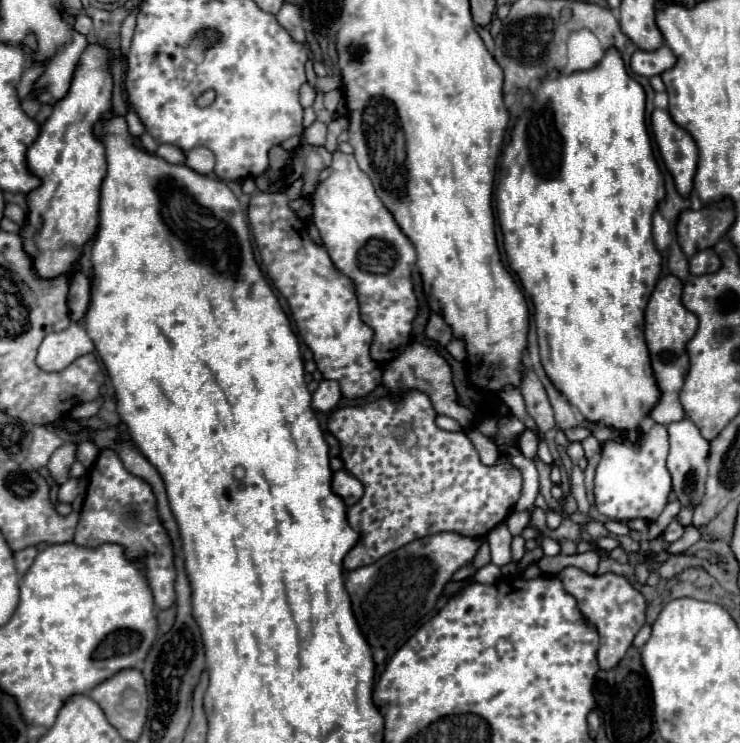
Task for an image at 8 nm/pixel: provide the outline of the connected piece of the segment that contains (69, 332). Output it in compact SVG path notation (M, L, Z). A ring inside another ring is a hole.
M71 324L63 332L47 334L37 352L37 366L45 372L61 372L79 356L95 350L91 338L81 324Z

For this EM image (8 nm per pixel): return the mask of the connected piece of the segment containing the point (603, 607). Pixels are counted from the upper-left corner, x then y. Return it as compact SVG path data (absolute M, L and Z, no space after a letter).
M567 566L557 574L557 578L563 582L563 588L567 594L571 594L577 602L577 608L587 624L591 624L599 634L599 668L609 670L613 668L629 650L633 644L635 634L645 624L647 614L647 602L643 594L631 586L631 582L625 576L607 572L607 574L587 574L579 568Z

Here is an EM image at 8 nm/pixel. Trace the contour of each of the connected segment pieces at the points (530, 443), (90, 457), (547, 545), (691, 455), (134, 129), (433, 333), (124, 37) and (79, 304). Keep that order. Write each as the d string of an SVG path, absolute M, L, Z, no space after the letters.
M525 428L519 436L517 436L517 448L519 452L529 458L535 460L537 458L537 446L539 446L539 436L537 432L533 432L531 428Z
M86 441L78 443L76 451L76 459L80 461L87 470L93 467L95 459L99 456L99 450L93 442Z
M535 528L535 532L541 536L541 546L543 546L544 555L555 556L559 554L559 546L557 546L557 542L555 542L555 540L545 538L545 536L541 534L541 530L539 530L539 528Z
M683 418L679 422L673 422L667 426L669 432L669 458L667 458L667 468L671 472L673 478L673 492L681 504L681 508L685 506L693 506L697 508L703 500L703 492L705 492L705 482L707 482L707 458L709 458L709 442L701 436L699 428L689 420Z
M130 106L125 118L128 124L129 132L133 138L138 138L138 136L141 136L145 132L145 127L133 107Z
M431 314L429 320L427 320L427 326L425 326L425 336L433 342L437 342L439 346L445 346L453 340L453 334L451 334L451 328L443 322L443 318L439 314Z
M135 7L122 24L120 31L120 50L122 57L125 57L129 52L131 40L135 31L137 14L138 8Z
M77 272L69 280L69 318L71 322L81 322L89 308L89 280L85 274Z

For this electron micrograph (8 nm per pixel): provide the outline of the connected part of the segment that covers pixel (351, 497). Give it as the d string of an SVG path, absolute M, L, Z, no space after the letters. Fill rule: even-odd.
M339 470L333 474L333 482L331 482L331 488L337 496L343 498L345 506L351 506L355 504L361 496L363 496L363 486L359 484L359 480L355 480L349 472L345 470Z

